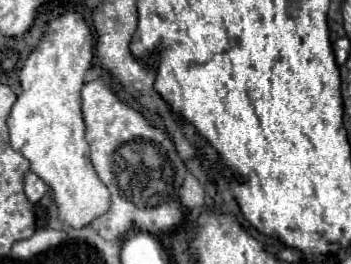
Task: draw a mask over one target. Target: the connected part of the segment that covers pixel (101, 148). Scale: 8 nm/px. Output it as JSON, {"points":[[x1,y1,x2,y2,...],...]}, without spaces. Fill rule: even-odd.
{"points":[[102,77,84,85,82,113,94,169,112,195,110,209,90,223,92,229,108,241,122,239,130,229,144,229,154,235,176,229,184,221,180,187,188,169,168,133,122,101]]}

